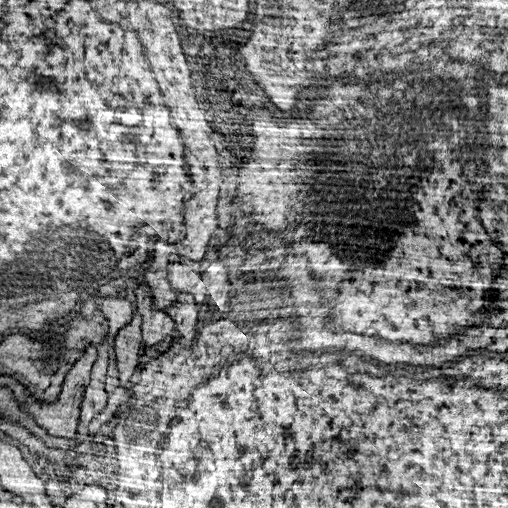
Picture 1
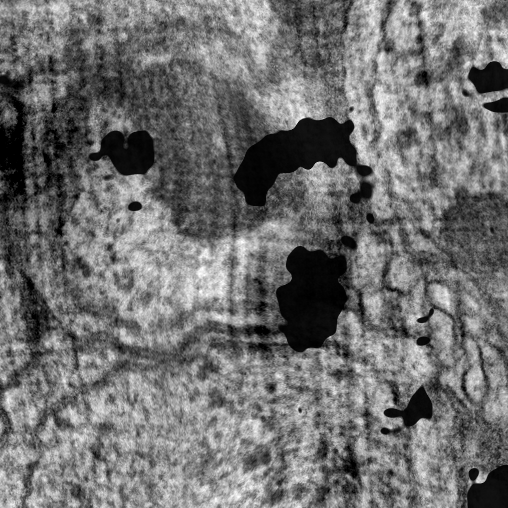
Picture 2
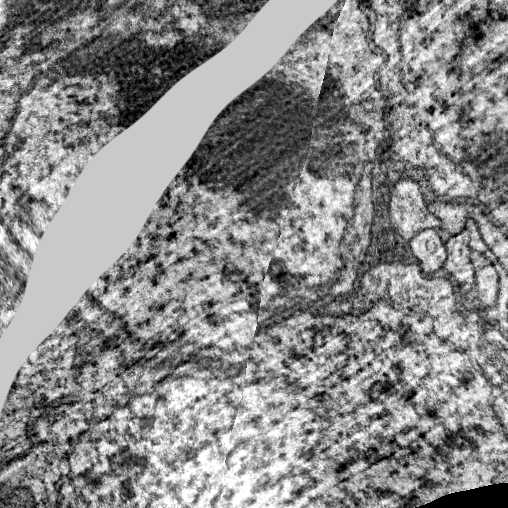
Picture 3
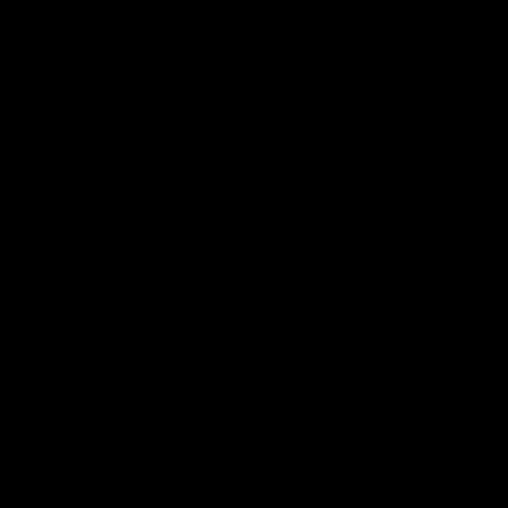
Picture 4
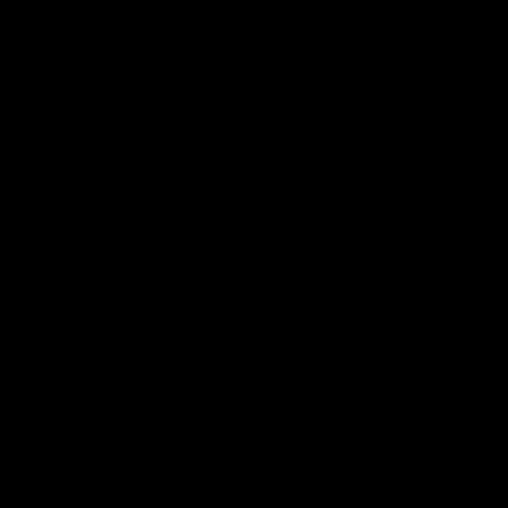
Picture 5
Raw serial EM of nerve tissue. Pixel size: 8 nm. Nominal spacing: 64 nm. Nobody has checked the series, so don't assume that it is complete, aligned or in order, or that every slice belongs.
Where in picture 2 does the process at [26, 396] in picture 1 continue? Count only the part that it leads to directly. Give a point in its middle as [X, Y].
[503, 406]

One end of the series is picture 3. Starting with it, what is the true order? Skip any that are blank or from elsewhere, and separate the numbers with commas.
3, 2, 1

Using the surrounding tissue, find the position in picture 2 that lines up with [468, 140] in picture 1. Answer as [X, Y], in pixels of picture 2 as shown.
[84, 123]

